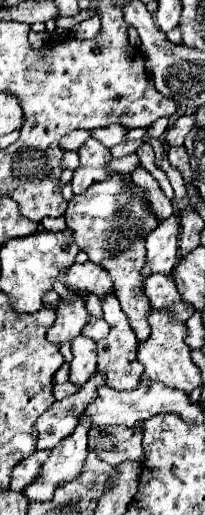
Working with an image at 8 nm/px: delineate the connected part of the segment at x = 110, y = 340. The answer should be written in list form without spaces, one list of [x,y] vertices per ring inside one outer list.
[[[109,292],[109,296],[105,296],[105,300],[101,300],[101,302],[103,302],[103,318],[111,326],[111,332],[107,338],[97,342],[97,352],[99,352],[97,370],[105,376],[107,386],[111,386],[115,390],[133,390],[141,382],[141,374],[143,374],[143,368],[137,360],[137,338],[129,326],[125,312],[119,306],[117,296],[113,292]]]

